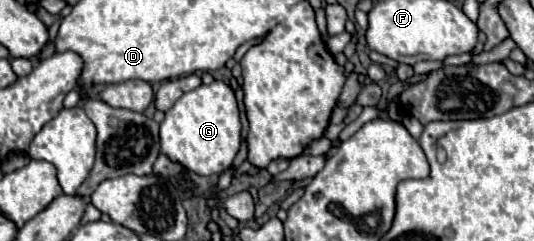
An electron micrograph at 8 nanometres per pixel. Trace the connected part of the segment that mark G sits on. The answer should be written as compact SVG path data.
M215 80L213 84L201 84L195 90L185 92L171 110L165 112L165 120L161 122L161 152L169 156L175 162L181 162L189 172L211 176L221 174L233 164L233 158L239 150L241 140L241 120L239 120L239 108L233 90L225 84Z

